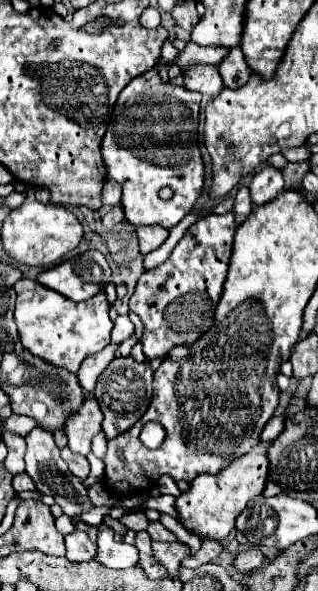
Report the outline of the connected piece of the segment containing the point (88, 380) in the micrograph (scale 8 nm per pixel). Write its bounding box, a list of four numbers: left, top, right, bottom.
[77,344,119,394]

